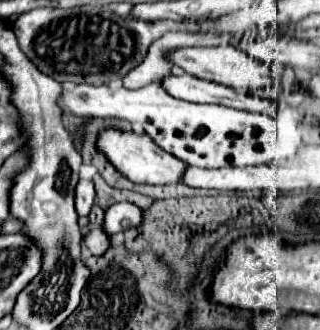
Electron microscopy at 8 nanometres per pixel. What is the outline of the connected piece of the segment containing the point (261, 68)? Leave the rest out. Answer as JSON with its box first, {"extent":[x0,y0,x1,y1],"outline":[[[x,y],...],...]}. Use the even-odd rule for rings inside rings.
{"extent":[167,45,273,91],"outline":[[[217,45],[217,47],[181,47],[175,49],[171,53],[167,53],[167,59],[181,67],[185,73],[205,79],[205,81],[213,81],[213,83],[221,83],[227,87],[233,87],[237,91],[253,91],[253,89],[263,89],[265,85],[273,83],[273,69],[265,67],[263,63],[251,59],[249,55],[243,55],[243,51],[237,51],[231,45]]]}

